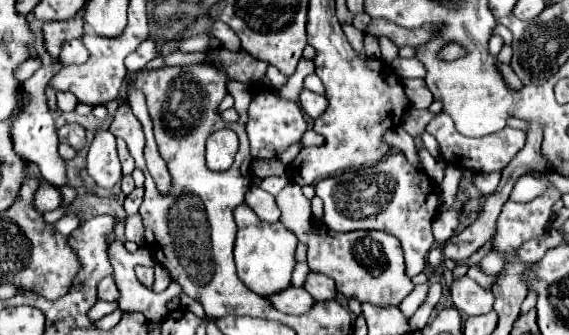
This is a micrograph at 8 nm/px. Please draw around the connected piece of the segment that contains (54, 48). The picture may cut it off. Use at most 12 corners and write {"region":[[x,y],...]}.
{"region":[[83,20],[47,22],[45,50],[57,58],[67,40],[83,36]]}

